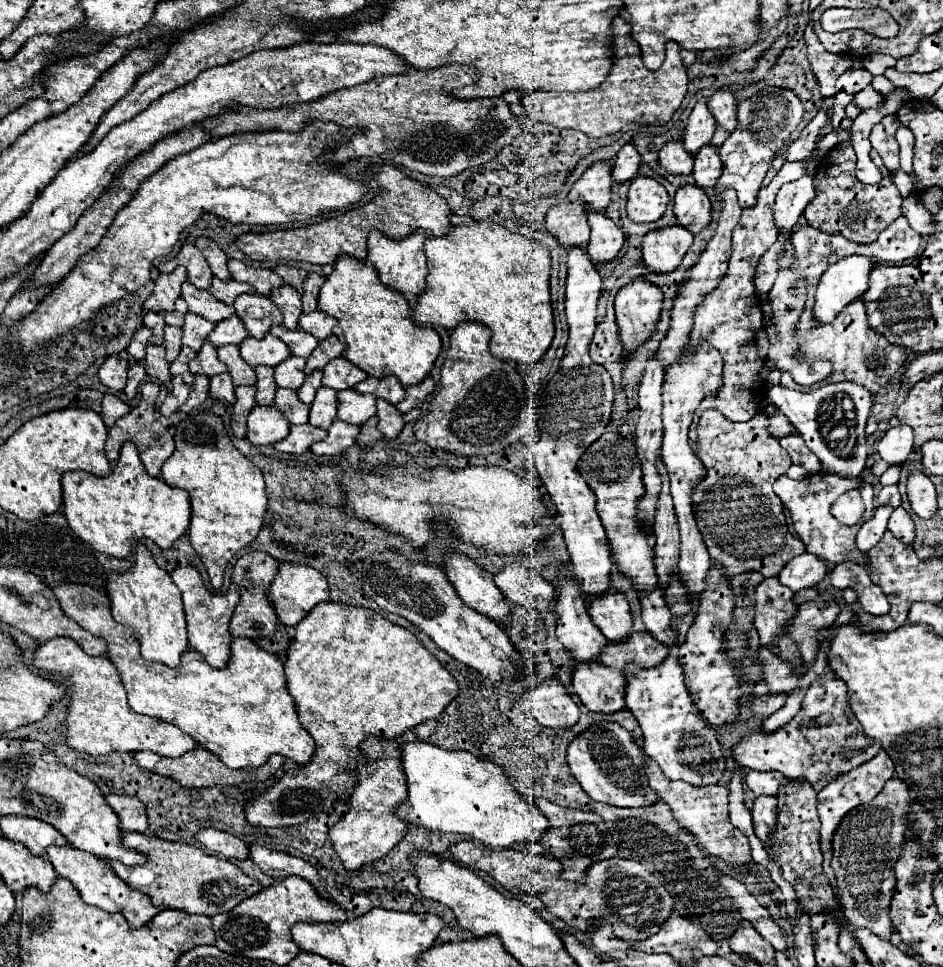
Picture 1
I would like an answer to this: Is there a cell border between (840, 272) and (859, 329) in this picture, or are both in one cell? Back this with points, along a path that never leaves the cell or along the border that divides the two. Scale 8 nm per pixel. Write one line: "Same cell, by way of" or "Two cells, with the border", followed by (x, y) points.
Two cells, with the border (823, 325), (830, 323), (831, 321), (834, 321), (835, 317), (849, 303), (851, 303), (851, 301), (855, 301), (855, 299), (861, 298)

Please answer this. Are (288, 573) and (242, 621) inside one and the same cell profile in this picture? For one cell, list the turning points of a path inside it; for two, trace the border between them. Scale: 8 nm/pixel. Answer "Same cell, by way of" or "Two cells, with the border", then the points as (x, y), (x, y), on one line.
Two cells, with the border (280, 562), (279, 572), (269, 589), (270, 598), (275, 606), (280, 624)

